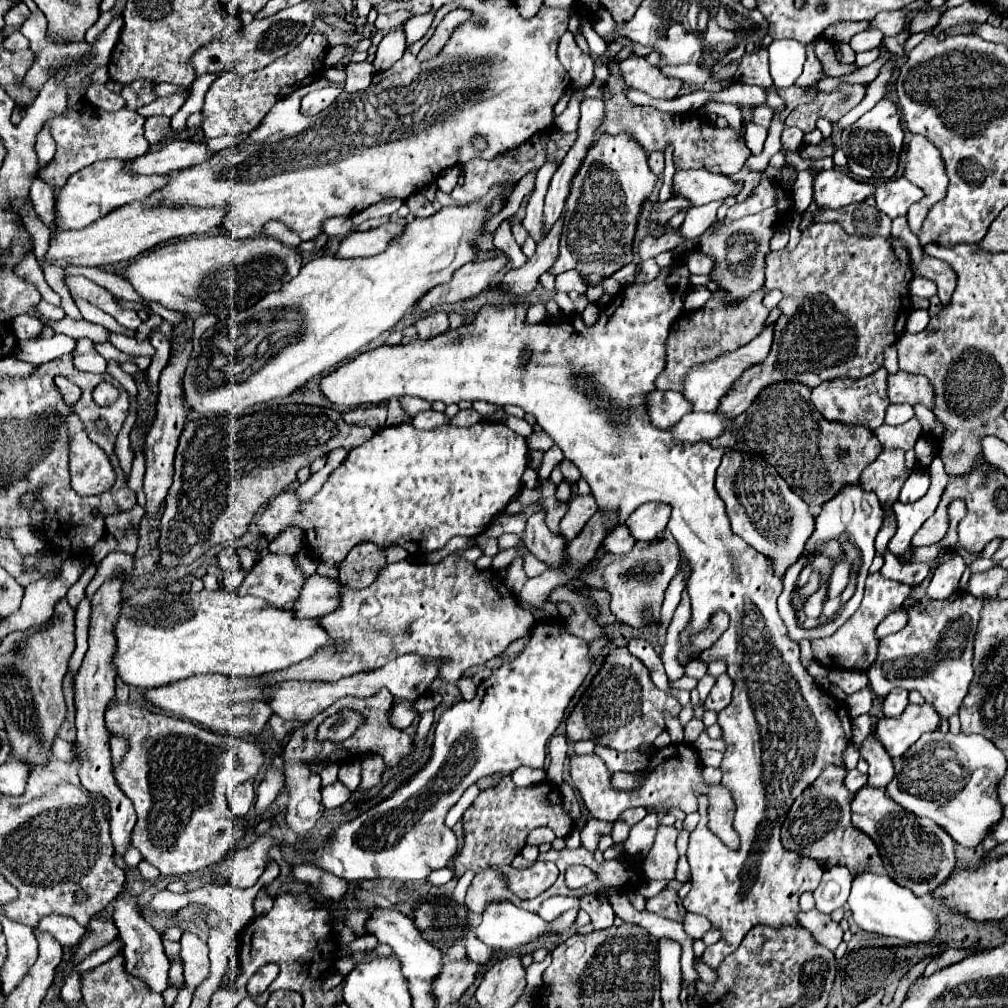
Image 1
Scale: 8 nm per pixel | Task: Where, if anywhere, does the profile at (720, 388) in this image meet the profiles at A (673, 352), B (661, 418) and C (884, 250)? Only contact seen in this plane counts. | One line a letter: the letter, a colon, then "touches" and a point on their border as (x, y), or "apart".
A: touches (719, 355)
B: touches (689, 400)
C: touches (749, 367)

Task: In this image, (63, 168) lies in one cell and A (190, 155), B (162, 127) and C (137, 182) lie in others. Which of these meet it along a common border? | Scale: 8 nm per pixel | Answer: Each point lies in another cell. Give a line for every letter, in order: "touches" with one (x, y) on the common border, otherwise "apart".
A: touches (139, 155)
B: touches (144, 131)
C: touches (89, 165)

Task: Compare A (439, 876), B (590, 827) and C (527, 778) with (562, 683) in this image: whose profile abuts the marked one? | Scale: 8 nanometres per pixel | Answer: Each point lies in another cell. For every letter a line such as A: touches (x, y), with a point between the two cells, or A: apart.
A: touches (436, 869)
B: apart
C: touches (526, 765)

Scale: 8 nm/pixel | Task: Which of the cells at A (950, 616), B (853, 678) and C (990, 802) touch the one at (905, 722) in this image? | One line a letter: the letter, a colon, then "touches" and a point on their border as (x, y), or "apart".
A: touches (934, 708)
B: apart
C: touches (914, 743)

